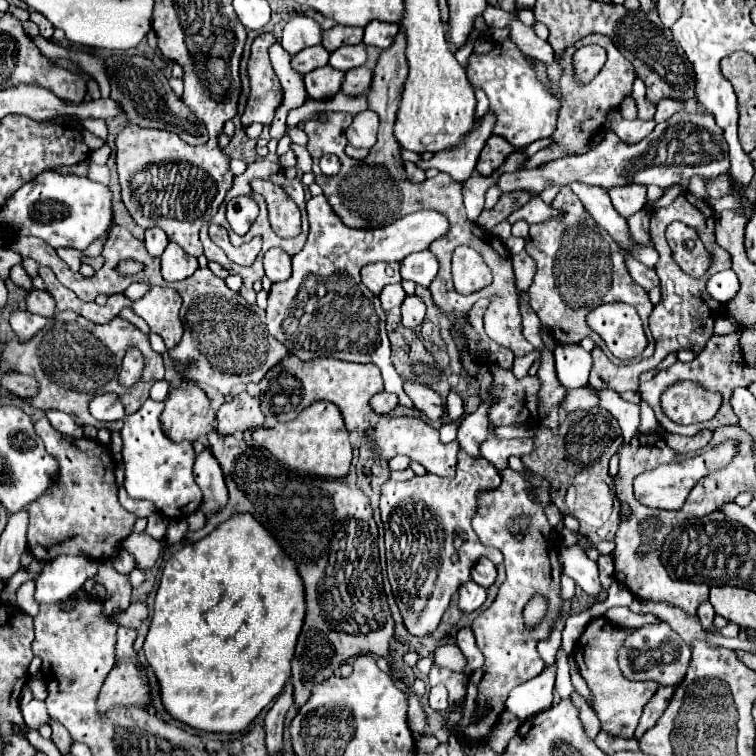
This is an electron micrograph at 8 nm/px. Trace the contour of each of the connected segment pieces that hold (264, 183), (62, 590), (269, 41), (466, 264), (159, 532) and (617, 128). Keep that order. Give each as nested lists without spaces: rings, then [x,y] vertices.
[[[259,179],[259,192],[254,193],[261,194],[267,200],[268,214],[270,214],[270,224],[272,224],[272,230],[274,230],[278,236],[282,236],[282,238],[292,238],[292,236],[298,236],[298,234],[300,234],[300,210],[298,210],[298,206],[296,206],[296,202],[294,202],[294,200],[292,200],[292,198],[290,198],[290,196],[288,196],[288,194],[286,194],[282,188],[280,188],[280,186],[276,186],[276,184],[271,181]]]
[[[86,554],[58,556],[54,562],[46,562],[42,574],[36,578],[36,602],[68,600],[96,572],[98,562]]]
[[[270,32],[258,34],[252,42],[252,52],[248,60],[248,80],[250,80],[250,94],[242,114],[242,124],[262,122],[270,126],[274,118],[274,110],[282,100],[280,82],[270,66],[268,48],[276,42]]]
[[[458,246],[452,254],[452,278],[454,288],[460,294],[472,294],[492,282],[490,268],[482,256],[468,246]]]
[[[150,514],[148,516],[148,524],[146,524],[146,532],[156,538],[156,540],[162,540],[164,534],[166,534],[166,528],[168,528],[168,520],[162,516],[162,514]]]
[[[614,110],[614,112],[610,112],[610,118],[608,118],[606,126],[612,128],[612,130],[618,134],[620,140],[624,140],[624,142],[628,142],[628,144],[636,144],[636,142],[640,142],[642,138],[646,138],[646,136],[654,130],[656,122],[654,122],[654,120],[642,122],[642,120],[638,120],[638,118],[630,122],[630,120],[624,120],[618,110]]]

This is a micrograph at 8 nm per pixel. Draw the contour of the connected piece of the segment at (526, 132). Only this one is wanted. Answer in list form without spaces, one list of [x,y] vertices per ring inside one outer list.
[[[506,38],[496,42],[494,50],[484,56],[472,54],[466,74],[472,86],[480,86],[490,100],[490,110],[496,114],[494,134],[506,138],[516,148],[522,148],[534,140],[548,138],[554,132],[558,100],[550,96],[534,78],[532,58],[524,56],[512,40]]]

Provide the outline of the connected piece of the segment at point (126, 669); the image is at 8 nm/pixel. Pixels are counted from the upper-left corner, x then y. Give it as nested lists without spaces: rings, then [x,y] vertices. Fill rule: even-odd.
[[[120,626],[118,628],[118,642],[116,642],[116,664],[108,674],[100,698],[98,710],[106,712],[112,706],[142,706],[146,708],[148,702],[148,682],[142,674],[140,660],[132,650],[132,644],[138,636],[138,630]]]

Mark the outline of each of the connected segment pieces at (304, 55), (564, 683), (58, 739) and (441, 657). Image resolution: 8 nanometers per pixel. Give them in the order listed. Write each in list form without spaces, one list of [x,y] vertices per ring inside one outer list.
[[[320,44],[304,48],[302,52],[298,52],[298,56],[292,58],[292,68],[298,74],[308,74],[310,70],[326,66],[326,64],[328,64],[328,52]]]
[[[559,650],[557,653],[556,692],[560,698],[568,698],[574,692],[574,686],[570,682],[570,668],[568,668],[568,654]]]
[[[52,720],[50,726],[52,726],[52,742],[58,746],[58,750],[62,754],[66,754],[70,750],[70,742],[72,742],[68,730],[60,722],[56,722],[56,720]]]
[[[444,644],[434,650],[434,664],[448,668],[452,672],[464,672],[466,658],[462,656],[462,652],[458,650],[456,644]]]

